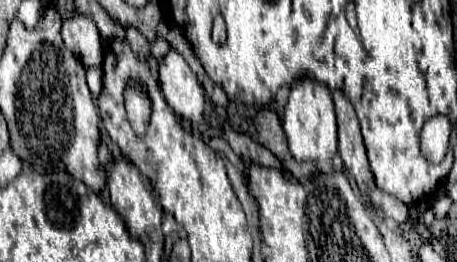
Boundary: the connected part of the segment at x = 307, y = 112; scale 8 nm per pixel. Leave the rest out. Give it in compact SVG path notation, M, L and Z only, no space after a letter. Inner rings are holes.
M303 78L297 86L293 86L285 106L283 130L289 142L289 150L297 162L331 162L337 154L337 124L329 88L309 78Z

